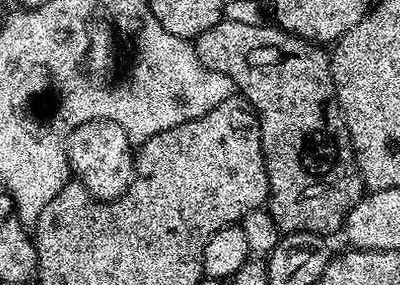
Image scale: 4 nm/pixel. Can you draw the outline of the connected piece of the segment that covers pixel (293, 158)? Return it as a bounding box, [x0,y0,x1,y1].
[193,18,365,237]

